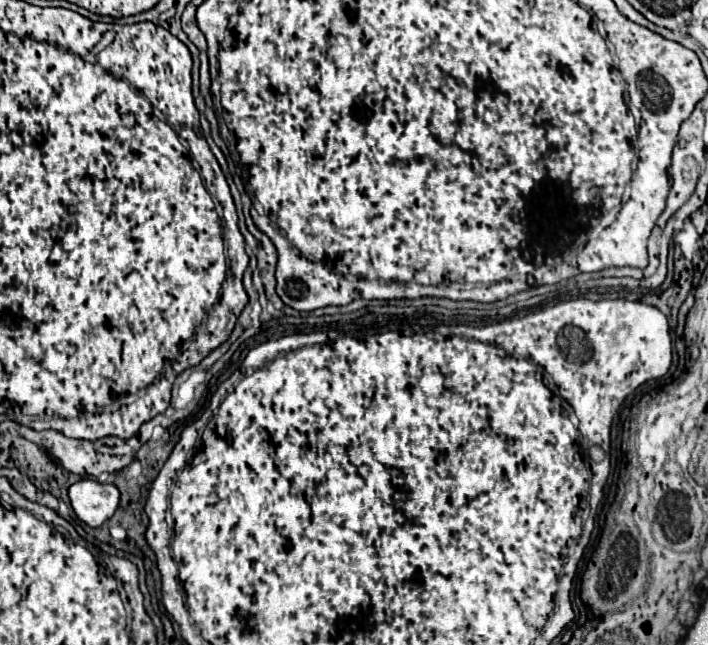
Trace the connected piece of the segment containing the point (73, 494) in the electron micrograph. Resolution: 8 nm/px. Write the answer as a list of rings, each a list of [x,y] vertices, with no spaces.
[[[82,478],[68,490],[76,516],[88,526],[102,526],[118,508],[120,492],[114,484],[100,484],[92,478]]]

